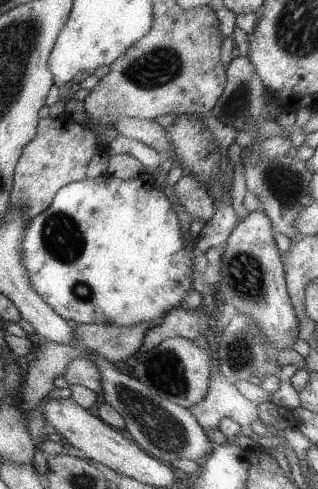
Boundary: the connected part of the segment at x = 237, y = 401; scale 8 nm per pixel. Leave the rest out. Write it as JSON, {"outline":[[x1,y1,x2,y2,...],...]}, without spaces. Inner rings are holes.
{"outline":[[215,357,215,375,211,375,211,391,207,392,207,397,203,398,195,406,191,406,191,413,196,417,196,421,203,427,207,439,211,441,212,450,218,444,212,441,209,435,211,431,218,429,219,422,225,417,235,419,243,429,249,429,253,421,257,421,259,415,258,405,247,399,234,383,229,383,219,371,219,362]]}

